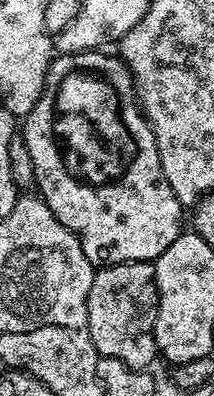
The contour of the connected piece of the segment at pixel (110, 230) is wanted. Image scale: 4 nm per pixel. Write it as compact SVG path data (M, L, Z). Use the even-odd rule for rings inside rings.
M96 49L52 58L51 65L47 68L47 85L43 88L43 96L37 101L31 114L26 116L24 123L27 124L24 127L22 124L21 127L21 134L28 143L29 154L36 169L38 194L43 202L49 205L57 221L61 221L61 225L65 225L79 238L85 257L89 257L89 261L96 268L133 261L152 262L157 257L161 257L161 253L165 253L165 249L169 249L169 245L173 245L175 238L181 234L179 227L181 204L173 189L169 189L169 181L165 181L155 131L148 121L141 121L143 115L141 109L127 109L129 129L133 131L139 149L143 149L137 163L131 167L127 181L121 181L119 185L105 185L109 187L105 191L99 191L97 189L99 185L93 185L93 189L85 189L73 179L69 179L59 163L55 151L61 151L61 145L59 145L57 129L51 129L51 101L53 101L55 85L61 79L61 75L81 65L99 65L95 69L95 73L99 73L103 65L103 79L111 77L113 81L119 81L121 89L135 87L131 70L127 68L122 58L115 53L112 55L103 53L102 50Z

